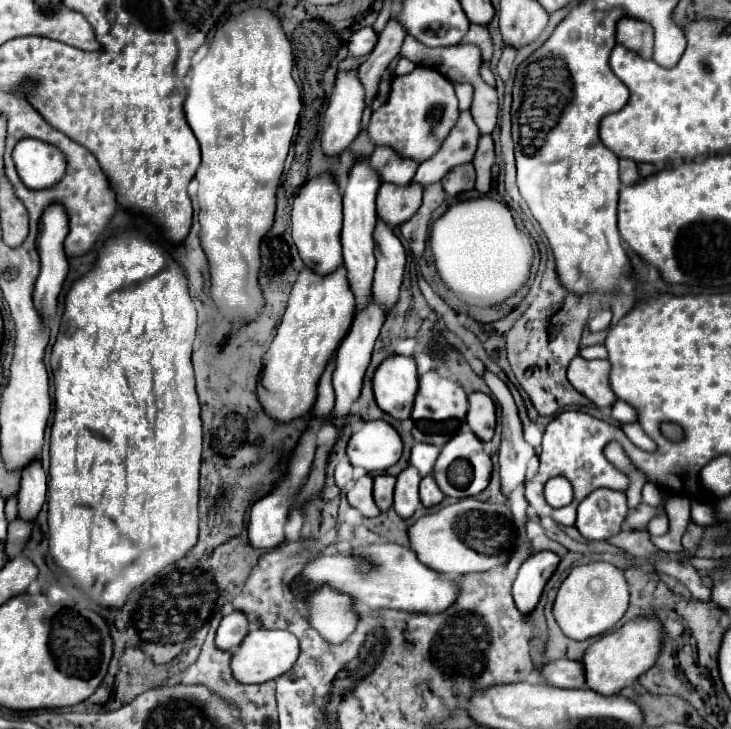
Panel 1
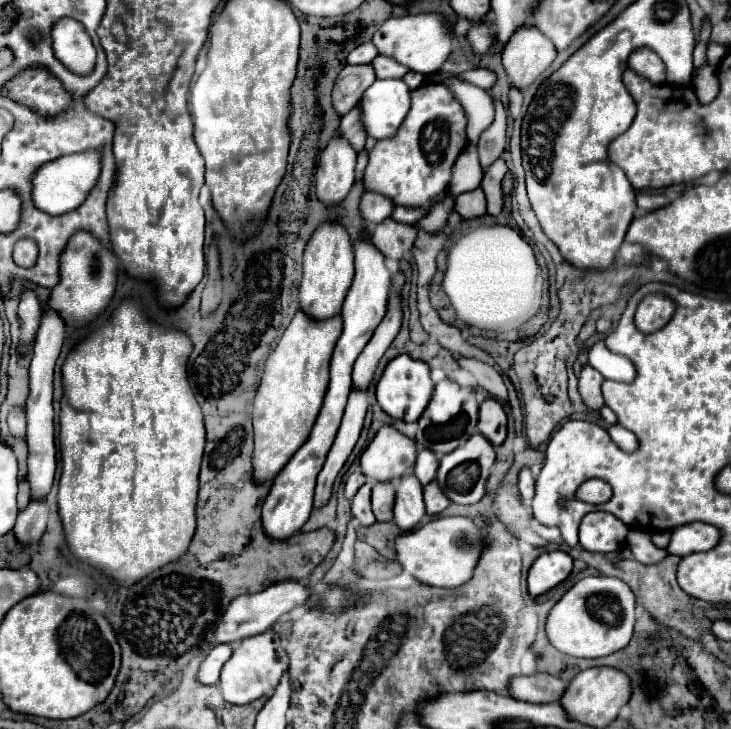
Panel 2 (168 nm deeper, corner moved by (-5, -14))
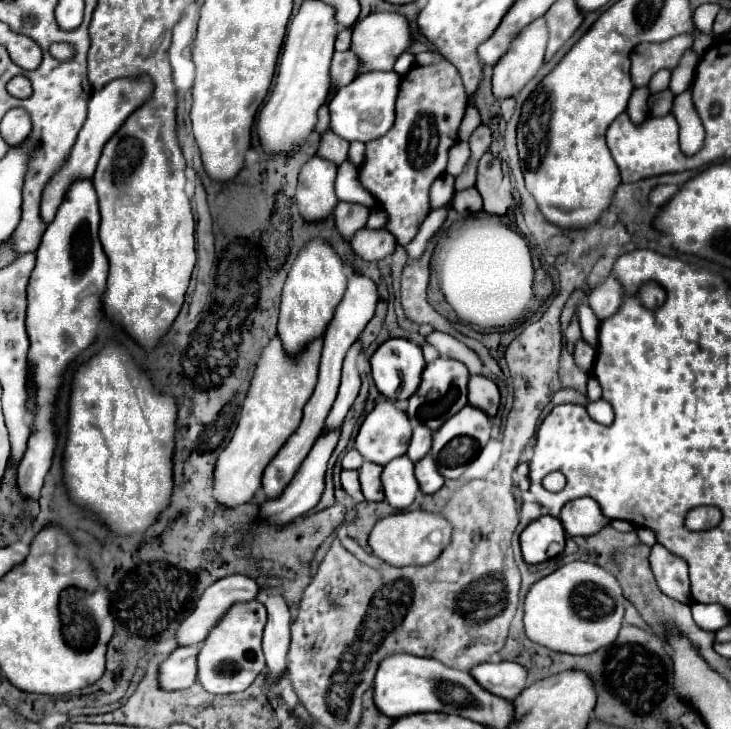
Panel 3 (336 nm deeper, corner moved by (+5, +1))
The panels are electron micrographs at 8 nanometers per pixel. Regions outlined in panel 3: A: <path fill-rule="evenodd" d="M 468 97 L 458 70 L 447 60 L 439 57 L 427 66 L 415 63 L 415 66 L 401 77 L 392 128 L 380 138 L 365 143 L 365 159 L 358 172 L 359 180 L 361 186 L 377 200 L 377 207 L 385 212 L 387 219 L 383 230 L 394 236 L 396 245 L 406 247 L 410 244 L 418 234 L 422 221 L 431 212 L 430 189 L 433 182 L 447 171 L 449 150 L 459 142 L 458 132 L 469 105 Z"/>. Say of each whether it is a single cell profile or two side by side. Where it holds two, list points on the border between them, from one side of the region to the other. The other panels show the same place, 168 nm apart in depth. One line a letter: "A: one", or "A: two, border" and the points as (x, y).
A: one

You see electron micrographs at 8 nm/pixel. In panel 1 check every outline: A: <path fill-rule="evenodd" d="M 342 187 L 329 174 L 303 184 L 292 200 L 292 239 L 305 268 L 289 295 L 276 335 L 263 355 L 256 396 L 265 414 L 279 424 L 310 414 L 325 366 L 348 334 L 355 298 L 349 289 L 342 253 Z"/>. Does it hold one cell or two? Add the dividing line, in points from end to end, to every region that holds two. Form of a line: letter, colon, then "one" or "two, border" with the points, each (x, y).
A: two, border (343, 266), (328, 275), (319, 275), (308, 267), (305, 268)

